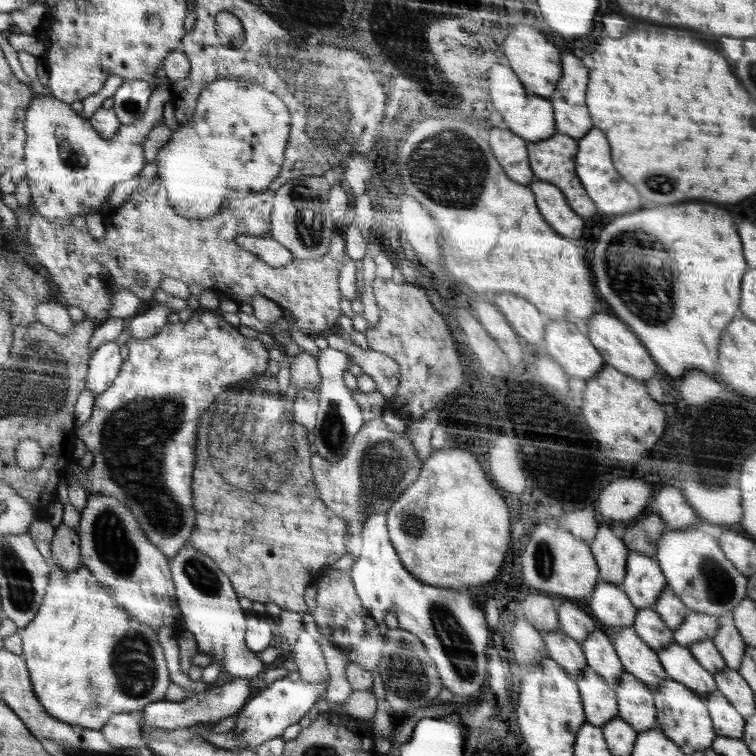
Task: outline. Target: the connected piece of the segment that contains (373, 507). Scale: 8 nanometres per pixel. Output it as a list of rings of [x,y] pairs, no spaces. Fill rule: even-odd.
[[[381,417],[366,421],[362,428],[354,437],[352,446],[346,451],[344,458],[338,462],[329,462],[322,458],[318,453],[311,456],[311,469],[315,480],[319,497],[324,504],[337,514],[338,518],[348,526],[350,524],[353,535],[360,534],[361,523],[368,518],[368,515],[385,513],[392,503],[410,486],[420,474],[423,460],[418,458],[414,446],[410,439],[390,431]]]

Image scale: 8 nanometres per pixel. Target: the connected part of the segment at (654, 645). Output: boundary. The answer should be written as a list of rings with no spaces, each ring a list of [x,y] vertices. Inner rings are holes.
[[[638,608],[633,627],[638,637],[656,652],[675,642],[673,630],[665,625],[654,608]]]

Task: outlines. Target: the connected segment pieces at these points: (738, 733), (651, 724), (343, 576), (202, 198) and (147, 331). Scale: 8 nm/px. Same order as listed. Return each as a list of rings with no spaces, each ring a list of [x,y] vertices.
[[[716,690],[716,692],[706,696],[705,700],[711,722],[714,726],[714,733],[717,736],[742,739],[745,719],[728,702],[728,699]]]
[[[624,672],[620,674],[614,692],[618,703],[618,717],[637,734],[656,727],[654,693],[651,688],[632,674]]]
[[[328,570],[322,574],[318,580],[318,592],[316,594],[316,608],[313,612],[314,620],[318,628],[326,634],[332,636],[330,640],[338,644],[358,644],[360,636],[364,636],[366,625],[364,625],[364,616],[368,615],[367,610],[362,606],[358,595],[356,594],[349,570]]]
[[[231,78],[218,79],[206,85],[197,98],[193,119],[187,123],[179,124],[179,128],[171,134],[167,143],[164,144],[156,155],[158,163],[157,182],[167,191],[168,202],[172,206],[173,211],[188,219],[210,219],[214,215],[218,215],[224,209],[224,205],[230,205],[234,199],[244,198],[250,194],[262,193],[262,191],[268,189],[272,185],[272,181],[278,177],[280,167],[284,163],[286,145],[289,139],[290,121],[289,110],[284,102],[282,102],[282,99],[258,83],[241,78]]]
[[[154,304],[146,312],[128,319],[131,338],[145,339],[154,336],[168,321],[168,315],[174,312],[168,304]]]

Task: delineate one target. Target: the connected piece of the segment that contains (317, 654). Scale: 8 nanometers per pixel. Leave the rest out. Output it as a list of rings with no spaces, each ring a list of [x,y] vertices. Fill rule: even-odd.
[[[305,629],[298,633],[298,642],[291,650],[290,658],[298,666],[298,674],[304,681],[318,683],[330,679],[319,645]]]

